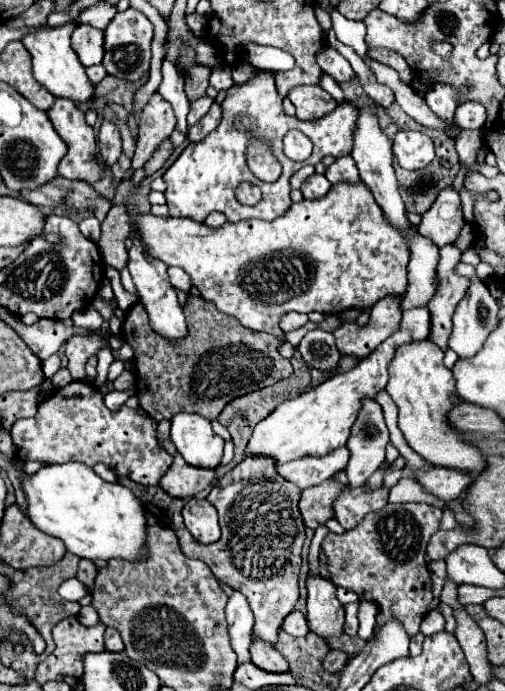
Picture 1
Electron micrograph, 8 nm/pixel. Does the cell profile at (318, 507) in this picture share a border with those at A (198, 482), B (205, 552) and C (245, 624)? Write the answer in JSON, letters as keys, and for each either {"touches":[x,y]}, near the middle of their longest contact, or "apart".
{"A":"apart","B":{"touches":[299,510]},"C":"apart"}

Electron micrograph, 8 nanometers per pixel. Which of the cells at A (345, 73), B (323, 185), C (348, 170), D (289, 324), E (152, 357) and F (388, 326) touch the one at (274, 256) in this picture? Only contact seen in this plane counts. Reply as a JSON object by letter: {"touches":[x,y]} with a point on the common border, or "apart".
{"A":"apart","B":{"touches":[319,197]},"C":{"touches":[346,180]},"D":{"touches":[287,313]},"E":{"touches":[236,318]},"F":{"touches":[383,297]}}

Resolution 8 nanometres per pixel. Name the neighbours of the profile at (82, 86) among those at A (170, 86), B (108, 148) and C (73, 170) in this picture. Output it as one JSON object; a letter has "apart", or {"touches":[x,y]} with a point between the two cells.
{"A":"apart","B":"apart","C":{"touches":[66,97]}}

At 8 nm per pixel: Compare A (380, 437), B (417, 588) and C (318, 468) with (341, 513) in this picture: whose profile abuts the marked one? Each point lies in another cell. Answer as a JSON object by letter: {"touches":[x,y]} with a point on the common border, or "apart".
{"A":{"touches":[355,487]},"B":{"touches":[364,517]},"C":"apart"}

